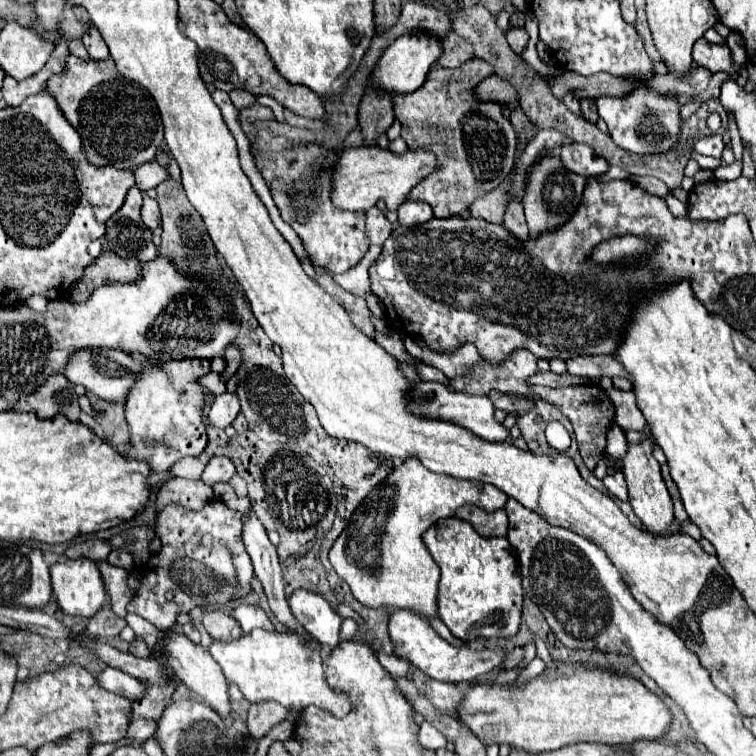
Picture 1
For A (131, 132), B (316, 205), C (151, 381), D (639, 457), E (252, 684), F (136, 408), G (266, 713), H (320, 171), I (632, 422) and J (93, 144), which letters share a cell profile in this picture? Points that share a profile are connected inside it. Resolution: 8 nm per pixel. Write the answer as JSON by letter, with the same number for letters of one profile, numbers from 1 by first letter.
{"A":1,"B":2,"C":3,"D":4,"E":5,"F":3,"G":6,"H":2,"I":7,"J":1}

